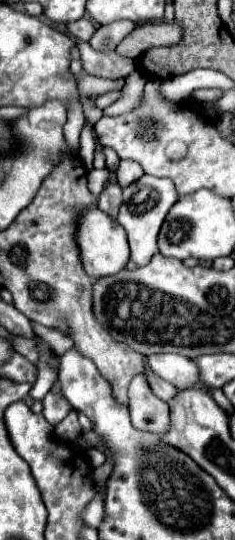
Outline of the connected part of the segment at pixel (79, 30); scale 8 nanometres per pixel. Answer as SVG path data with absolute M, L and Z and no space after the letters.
M80 18L80 20L76 20L76 22L68 22L66 24L66 28L68 28L68 32L70 34L74 34L74 36L78 36L80 40L90 40L90 36L94 34L94 24L90 22L90 20L86 20L86 18Z

